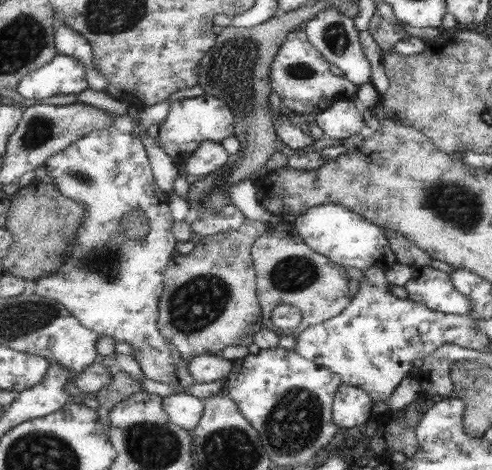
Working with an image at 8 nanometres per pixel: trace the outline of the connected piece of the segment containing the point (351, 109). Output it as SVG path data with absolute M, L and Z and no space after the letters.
M354 99L335 101L329 108L313 117L316 124L330 138L348 139L353 135L368 133L363 121L363 109Z

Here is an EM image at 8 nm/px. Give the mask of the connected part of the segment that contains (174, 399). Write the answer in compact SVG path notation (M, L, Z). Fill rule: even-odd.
M178 393L164 399L164 409L169 414L170 420L190 432L201 423L205 408L202 398L188 393Z

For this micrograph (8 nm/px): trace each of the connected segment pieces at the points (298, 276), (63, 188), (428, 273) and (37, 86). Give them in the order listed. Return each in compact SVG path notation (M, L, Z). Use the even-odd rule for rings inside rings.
M283 221L265 232L255 242L252 254L257 276L257 298L261 304L261 318L265 329L277 331L280 335L289 332L278 328L271 320L271 312L281 304L291 304L303 312L303 320L291 330L293 337L298 337L309 327L317 326L346 311L354 296L349 288L349 272L344 266L335 264L329 256L315 252L297 231L293 222Z
M111 125L111 127L105 127L103 129L97 129L89 132L89 134L85 135L85 137L69 145L67 149L47 160L44 166L47 171L47 176L52 177L53 183L59 187L59 191L61 191L66 197L75 199L75 201L79 201L79 203L87 204L85 207L89 208L89 212L87 212L87 220L85 220L85 224L83 224L83 232L79 232L79 240L75 242L75 248L71 248L71 252L69 252L69 256L67 256L67 264L65 264L65 266L61 266L57 274L43 276L43 278L39 278L39 280L35 281L34 292L39 296L48 299L55 299L64 307L67 307L67 309L69 309L69 311L71 311L71 313L73 313L73 315L75 315L75 317L77 317L77 319L79 319L79 321L81 321L85 327L93 329L93 331L97 333L101 333L101 336L111 336L114 338L115 342L131 343L131 345L135 347L135 358L139 361L139 363L141 363L144 376L147 376L149 380L169 384L170 386L174 386L176 390L179 390L180 387L190 387L196 384L194 382L194 378L191 377L188 361L183 358L183 355L181 352L179 352L179 349L170 340L167 340L167 337L163 336L161 330L159 330L159 308L162 294L165 290L166 268L170 266L171 260L174 259L174 256L177 253L175 248L177 248L178 240L173 232L173 224L175 224L176 220L174 219L174 213L170 207L169 193L163 192L163 189L159 188L158 182L154 176L154 169L152 168L148 152L143 144L143 141L139 136L133 134L133 132L121 132L121 130L117 130L117 128L114 128L113 125ZM139 208L143 209L146 216L149 218L151 230L149 231L149 234L145 236L145 238L129 238L129 234L127 234L127 232L125 232L125 228L123 228L123 222L121 222L121 219L123 219L127 213L131 213L133 209Z
M433 265L420 267L419 275L413 280L408 280L404 288L408 291L408 298L419 301L427 305L430 309L435 309L437 312L444 312L447 314L469 314L473 312L473 302L469 296L465 296L463 292L453 284L451 273L442 272Z
M59 53L49 64L30 72L19 83L18 92L25 99L43 100L59 94L89 89L87 68L77 58Z

